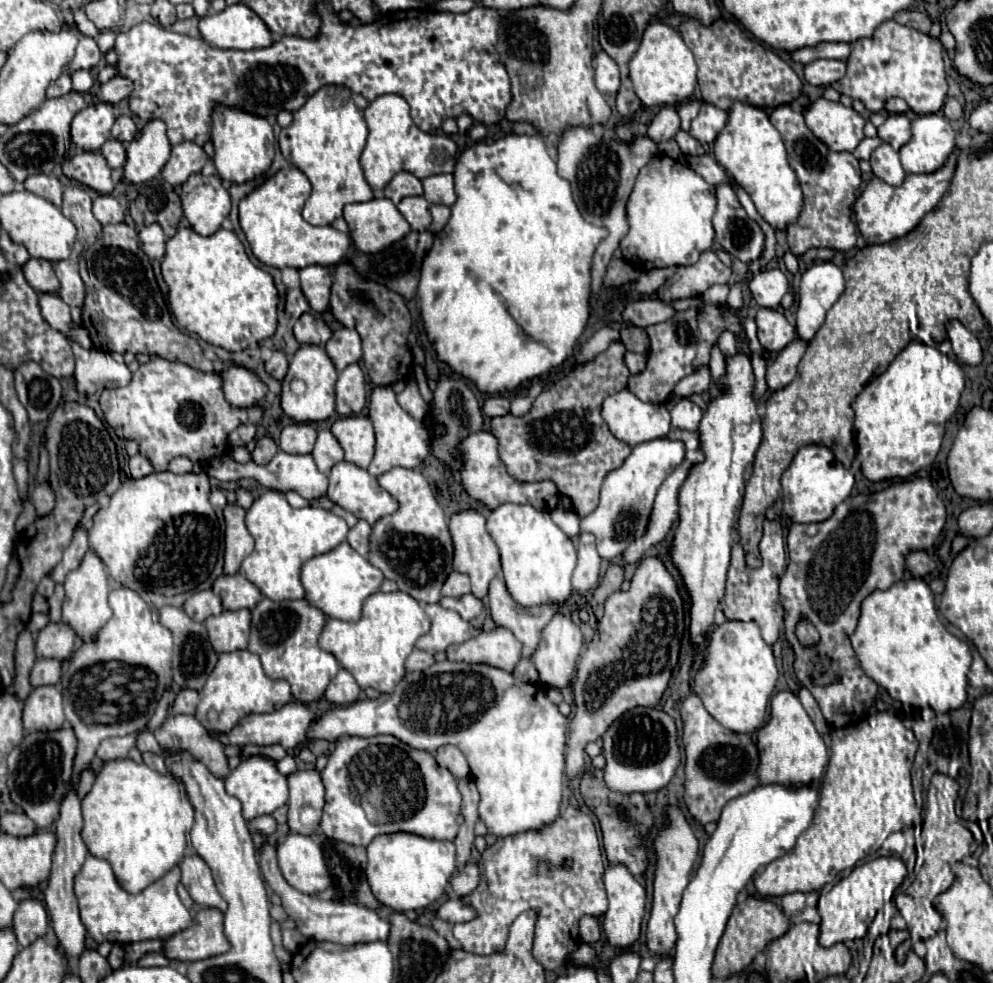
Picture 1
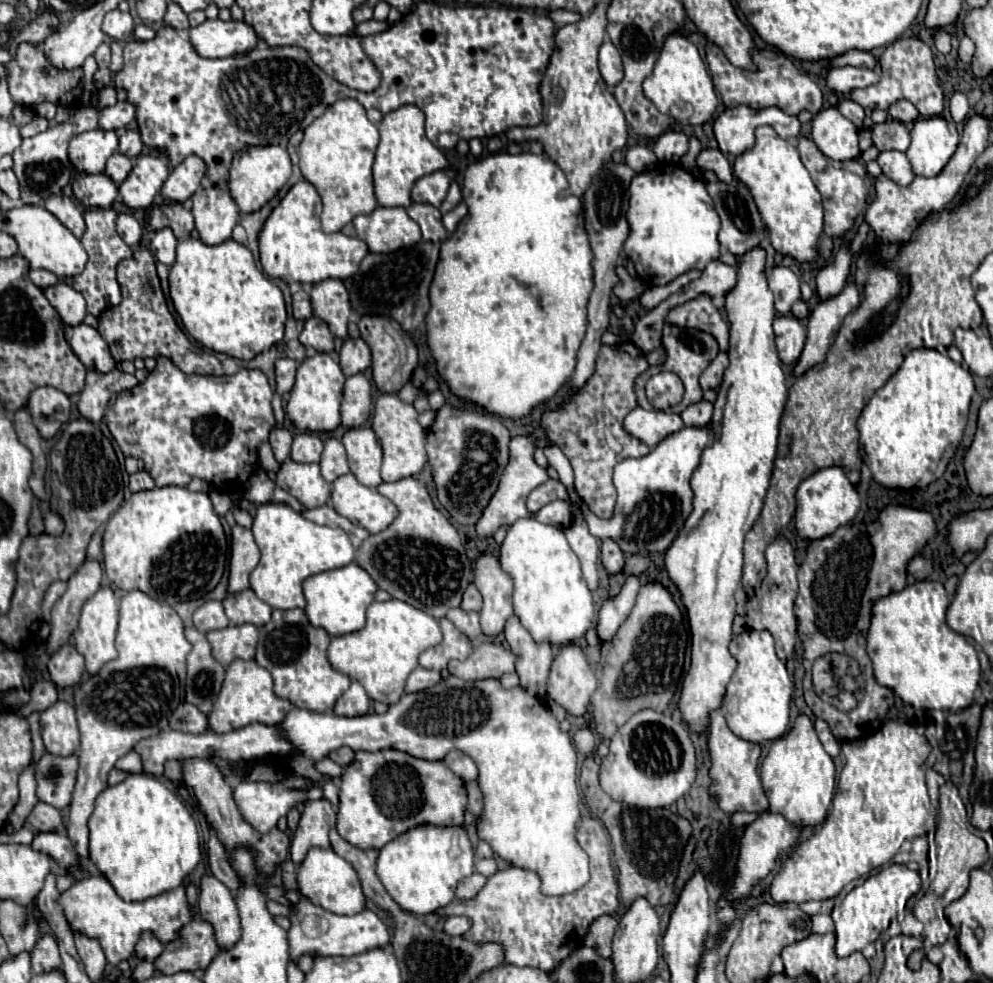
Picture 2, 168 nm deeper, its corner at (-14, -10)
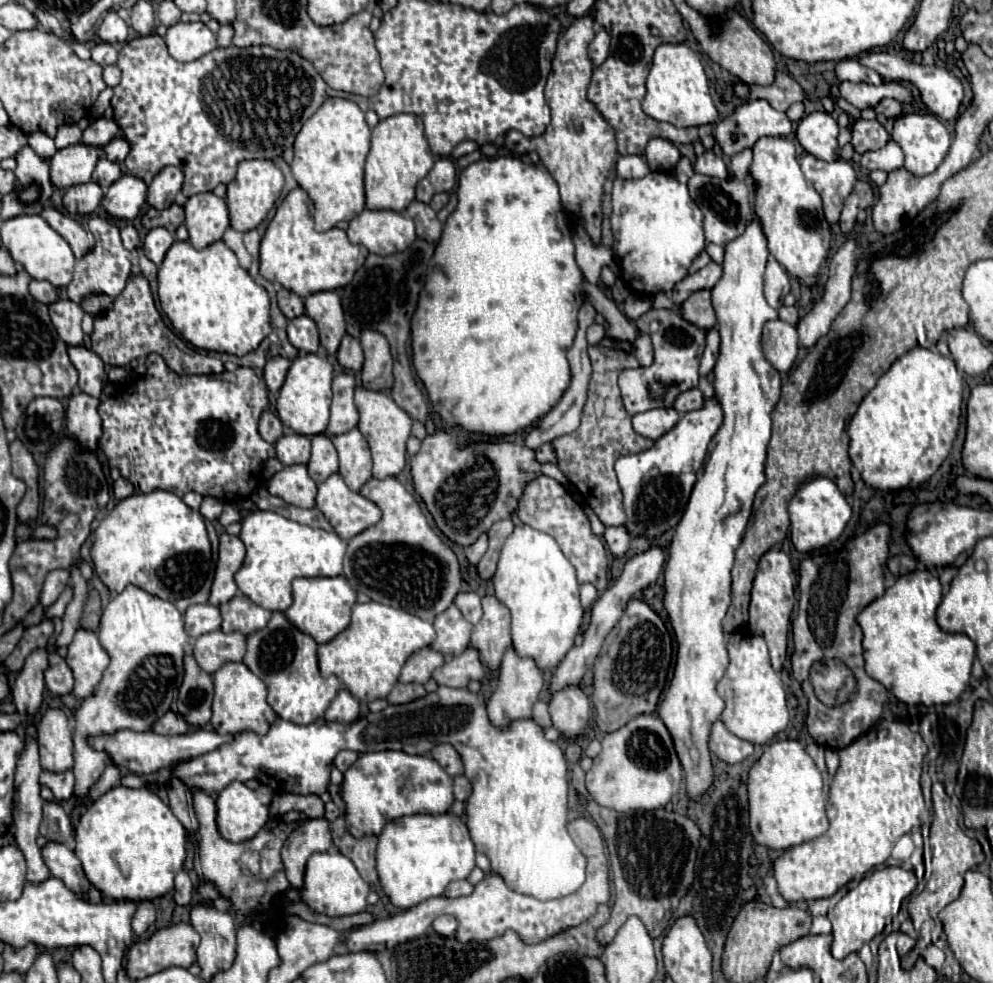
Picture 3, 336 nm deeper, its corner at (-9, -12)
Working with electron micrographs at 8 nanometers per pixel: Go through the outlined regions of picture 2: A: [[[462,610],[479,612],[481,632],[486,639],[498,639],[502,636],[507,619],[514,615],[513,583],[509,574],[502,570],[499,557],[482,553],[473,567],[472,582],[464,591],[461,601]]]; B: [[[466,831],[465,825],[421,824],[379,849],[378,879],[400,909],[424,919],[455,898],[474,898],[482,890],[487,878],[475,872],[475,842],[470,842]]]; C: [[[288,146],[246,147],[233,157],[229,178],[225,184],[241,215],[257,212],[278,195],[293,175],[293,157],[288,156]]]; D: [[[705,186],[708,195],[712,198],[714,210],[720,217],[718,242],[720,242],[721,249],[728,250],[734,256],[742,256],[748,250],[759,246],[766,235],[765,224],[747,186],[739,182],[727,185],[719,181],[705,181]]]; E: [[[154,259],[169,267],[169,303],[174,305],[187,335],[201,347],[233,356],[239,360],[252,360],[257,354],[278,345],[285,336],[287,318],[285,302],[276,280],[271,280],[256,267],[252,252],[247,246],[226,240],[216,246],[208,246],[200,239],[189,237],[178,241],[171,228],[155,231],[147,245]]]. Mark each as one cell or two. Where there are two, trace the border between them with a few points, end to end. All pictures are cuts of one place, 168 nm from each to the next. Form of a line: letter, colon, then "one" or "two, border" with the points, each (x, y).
A: two, border (472, 581), (482, 598), (479, 613)
B: two, border (474, 872), (464, 877), (456, 885), (455, 897)
C: one
D: one
E: two, border (178, 241), (175, 247), (175, 259), (170, 267)

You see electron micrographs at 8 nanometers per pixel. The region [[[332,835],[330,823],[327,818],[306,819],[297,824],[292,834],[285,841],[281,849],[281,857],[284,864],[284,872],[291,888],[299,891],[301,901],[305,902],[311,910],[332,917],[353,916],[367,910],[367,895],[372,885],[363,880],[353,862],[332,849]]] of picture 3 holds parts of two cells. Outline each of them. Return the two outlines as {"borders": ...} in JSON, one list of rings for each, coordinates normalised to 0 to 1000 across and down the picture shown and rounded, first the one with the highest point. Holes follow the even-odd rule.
{"borders":[[[[329,832],[308,833],[299,838],[283,864],[286,887],[293,903],[305,901],[308,877],[318,867],[334,865],[334,849]]],[[[334,864],[316,868],[308,877],[305,901],[301,910],[313,926],[334,933],[355,932],[370,926],[370,910],[375,900],[366,895],[355,877]]]]}

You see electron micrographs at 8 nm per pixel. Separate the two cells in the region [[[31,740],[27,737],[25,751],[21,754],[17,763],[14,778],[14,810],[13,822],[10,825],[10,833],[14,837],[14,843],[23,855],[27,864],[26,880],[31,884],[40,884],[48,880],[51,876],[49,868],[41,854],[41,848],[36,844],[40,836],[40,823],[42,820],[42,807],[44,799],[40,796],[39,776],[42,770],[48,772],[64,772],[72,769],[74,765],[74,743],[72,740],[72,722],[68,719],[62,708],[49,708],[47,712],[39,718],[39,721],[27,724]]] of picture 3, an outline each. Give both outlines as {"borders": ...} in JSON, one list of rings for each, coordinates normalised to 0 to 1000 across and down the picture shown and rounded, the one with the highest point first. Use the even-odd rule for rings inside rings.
{"borders":[[[[49,720],[34,734],[41,782],[64,785],[75,778],[73,734],[62,720]]],[[[27,737],[25,742],[28,742],[31,753],[27,750],[25,764],[21,767],[19,776],[17,776],[16,787],[14,791],[14,824],[13,824],[13,836],[10,839],[10,847],[14,851],[14,858],[23,870],[27,879],[26,895],[31,899],[40,899],[41,897],[48,895],[51,891],[49,883],[41,869],[41,863],[36,859],[37,852],[40,850],[40,837],[42,834],[42,821],[44,819],[44,813],[40,810],[40,796],[39,789],[41,788],[41,776],[39,774],[38,755],[36,752],[36,740],[35,737]]]]}

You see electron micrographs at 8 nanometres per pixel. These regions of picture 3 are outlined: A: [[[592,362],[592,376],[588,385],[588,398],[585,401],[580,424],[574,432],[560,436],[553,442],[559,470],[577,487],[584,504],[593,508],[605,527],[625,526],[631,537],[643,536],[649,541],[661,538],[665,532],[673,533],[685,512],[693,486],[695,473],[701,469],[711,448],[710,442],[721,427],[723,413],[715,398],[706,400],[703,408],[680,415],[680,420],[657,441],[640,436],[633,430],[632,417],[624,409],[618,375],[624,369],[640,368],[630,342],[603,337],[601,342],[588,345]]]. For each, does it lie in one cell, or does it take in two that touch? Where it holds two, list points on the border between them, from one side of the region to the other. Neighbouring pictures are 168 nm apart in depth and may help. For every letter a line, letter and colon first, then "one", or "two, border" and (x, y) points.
A: two, border (655, 441), (637, 453), (622, 454), (614, 462), (625, 516), (623, 524)

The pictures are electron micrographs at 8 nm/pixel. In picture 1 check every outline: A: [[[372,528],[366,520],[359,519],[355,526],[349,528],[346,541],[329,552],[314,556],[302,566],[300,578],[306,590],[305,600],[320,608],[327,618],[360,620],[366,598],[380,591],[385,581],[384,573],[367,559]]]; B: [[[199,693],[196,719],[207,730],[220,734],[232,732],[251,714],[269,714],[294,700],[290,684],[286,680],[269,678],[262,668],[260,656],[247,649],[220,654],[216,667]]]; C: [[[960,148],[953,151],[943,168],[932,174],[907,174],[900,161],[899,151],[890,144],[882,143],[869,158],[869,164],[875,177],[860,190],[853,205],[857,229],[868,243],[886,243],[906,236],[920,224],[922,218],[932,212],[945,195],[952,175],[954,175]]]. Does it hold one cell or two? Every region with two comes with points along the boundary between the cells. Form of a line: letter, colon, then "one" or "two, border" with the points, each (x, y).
A: two, border (346, 541), (356, 550), (366, 557)
B: one
C: two, border (907, 174), (903, 182), (897, 186), (887, 183), (879, 177), (875, 177)

